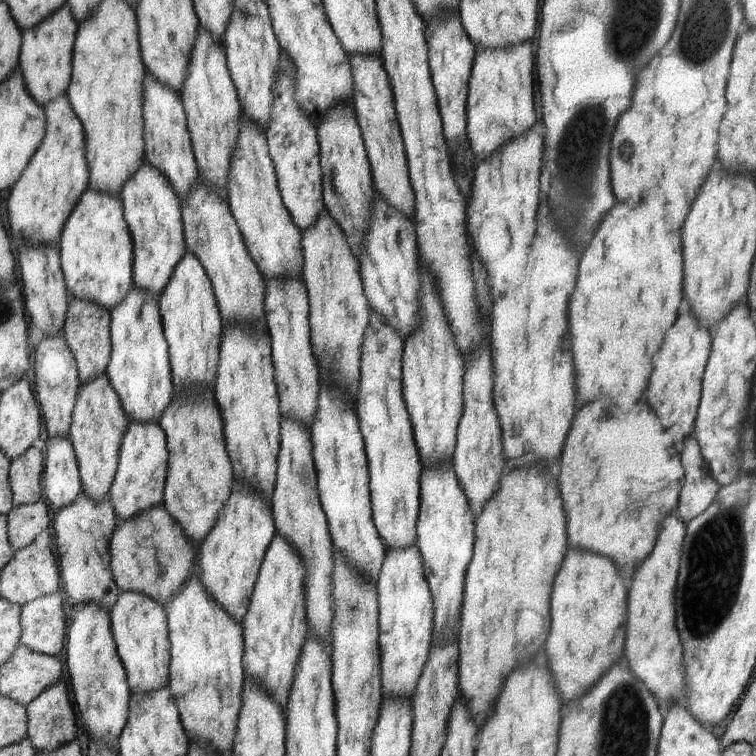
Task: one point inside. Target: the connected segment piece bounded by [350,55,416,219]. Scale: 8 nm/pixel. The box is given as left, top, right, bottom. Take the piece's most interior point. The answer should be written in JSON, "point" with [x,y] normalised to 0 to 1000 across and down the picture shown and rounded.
{"point":[496,138]}

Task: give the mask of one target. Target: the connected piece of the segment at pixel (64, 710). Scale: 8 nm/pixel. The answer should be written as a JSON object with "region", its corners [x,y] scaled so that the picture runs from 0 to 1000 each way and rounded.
{"region":[[[79,899],[65,909],[52,923],[37,931],[37,974],[48,987],[50,995],[67,995],[103,979],[99,934],[91,923],[91,907]]]}

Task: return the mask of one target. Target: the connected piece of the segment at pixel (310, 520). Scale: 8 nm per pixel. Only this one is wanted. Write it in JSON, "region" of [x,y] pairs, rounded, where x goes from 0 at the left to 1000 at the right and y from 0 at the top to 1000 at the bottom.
{"region":[[[374,554],[372,560],[372,598],[368,606],[368,634],[358,659],[365,704],[374,708],[397,730],[406,750],[407,833],[430,853],[440,852],[440,821],[444,811],[442,795],[442,720],[434,681],[423,663],[421,627],[415,610],[415,587],[411,574],[390,554]]]}

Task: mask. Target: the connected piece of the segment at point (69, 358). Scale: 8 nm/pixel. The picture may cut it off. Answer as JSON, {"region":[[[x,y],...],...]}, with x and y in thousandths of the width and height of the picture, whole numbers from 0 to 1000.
{"region":[[[83,442],[57,447],[46,460],[45,503],[49,509],[49,529],[54,533],[65,579],[91,578],[95,550],[106,520],[107,501],[101,474]]]}

